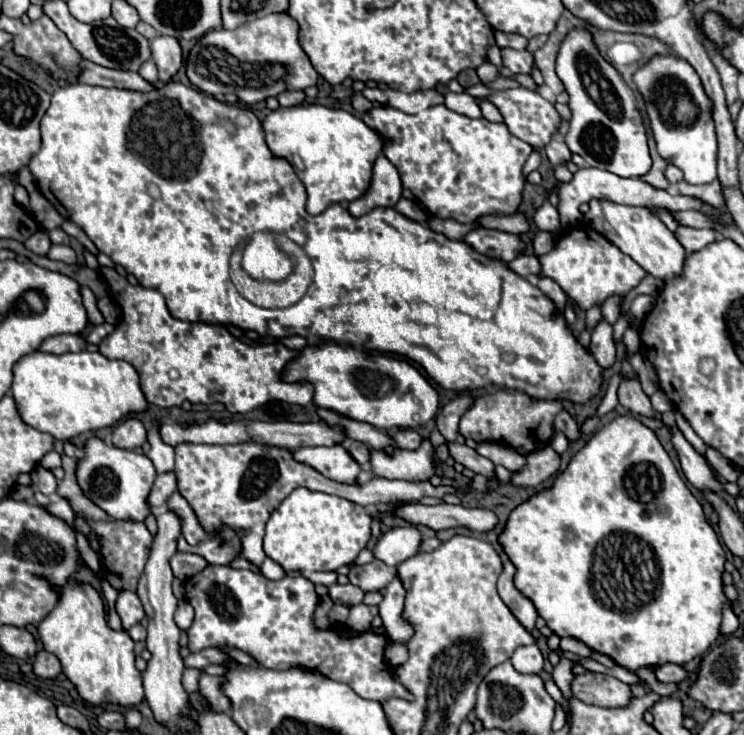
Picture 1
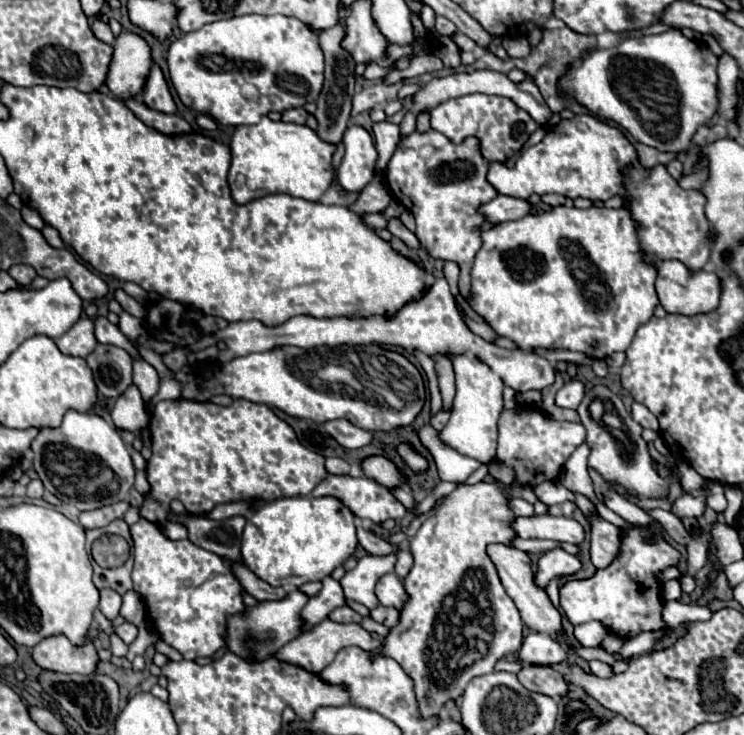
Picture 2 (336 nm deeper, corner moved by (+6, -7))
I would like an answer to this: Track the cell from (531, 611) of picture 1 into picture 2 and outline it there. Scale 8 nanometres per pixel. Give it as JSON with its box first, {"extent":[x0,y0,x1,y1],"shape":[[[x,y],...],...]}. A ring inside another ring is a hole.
{"extent":[535,549,581,587],"shape":[[[551,549],[541,555],[537,563],[537,573],[535,573],[535,583],[539,587],[547,587],[547,583],[557,575],[573,575],[581,569],[581,561],[573,555],[569,555],[563,549]]]}

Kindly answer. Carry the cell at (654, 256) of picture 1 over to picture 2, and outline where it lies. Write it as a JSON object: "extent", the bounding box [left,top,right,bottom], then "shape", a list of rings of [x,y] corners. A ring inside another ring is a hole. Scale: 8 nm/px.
{"extent":[655,261,721,315],"shape":[[[663,261],[657,267],[657,281],[655,289],[659,295],[659,301],[667,313],[677,313],[677,315],[699,315],[699,313],[711,313],[719,305],[721,297],[721,281],[717,273],[713,271],[689,271],[681,261]]]}

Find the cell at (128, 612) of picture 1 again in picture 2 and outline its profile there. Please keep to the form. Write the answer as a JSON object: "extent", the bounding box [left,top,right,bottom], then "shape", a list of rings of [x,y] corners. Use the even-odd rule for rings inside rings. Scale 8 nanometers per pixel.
{"extent":[99,589,121,619],"shape":[[[101,589],[99,591],[99,609],[107,619],[115,619],[121,609],[121,595],[113,593],[113,589]]]}

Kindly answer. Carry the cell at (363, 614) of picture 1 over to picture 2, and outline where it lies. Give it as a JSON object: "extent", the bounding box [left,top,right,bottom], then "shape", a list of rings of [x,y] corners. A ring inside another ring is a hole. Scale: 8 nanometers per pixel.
{"extent":[329,607,361,623],"shape":[[[337,607],[329,613],[329,619],[331,621],[337,621],[337,623],[361,623],[361,615],[357,611],[353,611],[351,607]]]}

